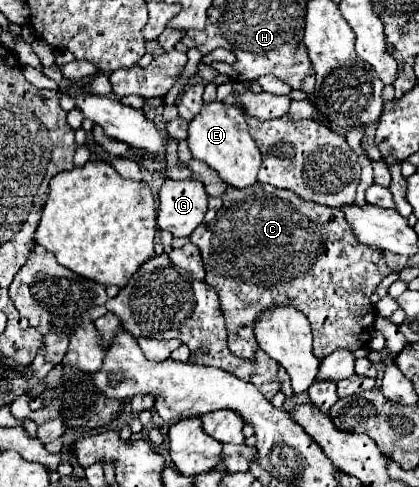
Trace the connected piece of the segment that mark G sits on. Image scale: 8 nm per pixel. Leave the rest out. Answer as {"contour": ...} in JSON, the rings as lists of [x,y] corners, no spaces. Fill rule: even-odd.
{"contour":[[[194,179],[184,181],[164,181],[160,187],[160,207],[158,207],[158,229],[170,231],[172,237],[190,237],[192,231],[204,221],[208,209],[208,195],[204,193],[204,185]]]}

